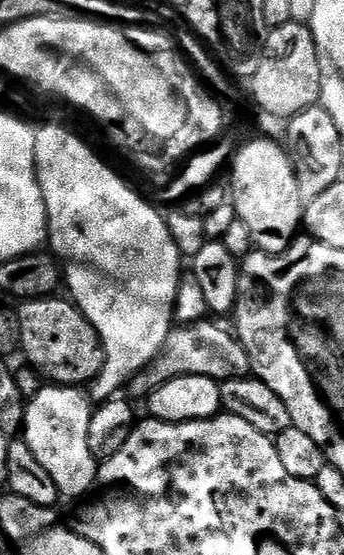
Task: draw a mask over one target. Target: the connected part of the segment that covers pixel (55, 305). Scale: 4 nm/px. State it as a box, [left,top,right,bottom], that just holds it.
[17,295,103,387]

